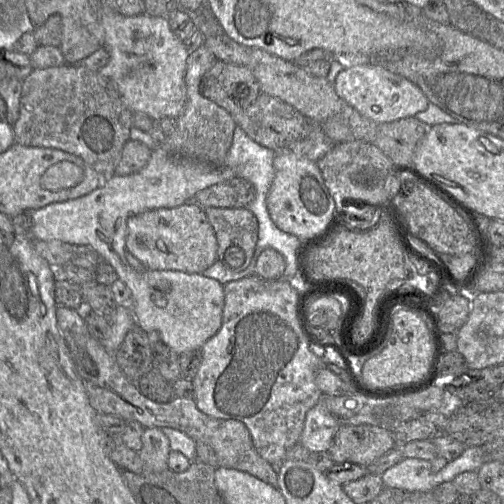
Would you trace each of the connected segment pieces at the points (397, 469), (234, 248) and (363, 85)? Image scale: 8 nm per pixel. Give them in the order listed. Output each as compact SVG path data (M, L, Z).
M403 458L381 474L383 487L405 491L432 491L433 472L430 461Z
M208 208L206 216L218 244L218 261L233 273L244 271L251 263L258 241L258 221L248 208Z
M353 65L347 67L339 72L333 86L339 97L355 108L364 117L377 124L389 123L407 117L415 117L418 112L424 111L429 105L427 97L417 85L407 78L380 66Z

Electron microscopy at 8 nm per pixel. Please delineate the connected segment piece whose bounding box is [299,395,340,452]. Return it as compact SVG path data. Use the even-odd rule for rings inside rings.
M324 396L306 414L299 443L310 452L328 451L340 423L324 404Z

